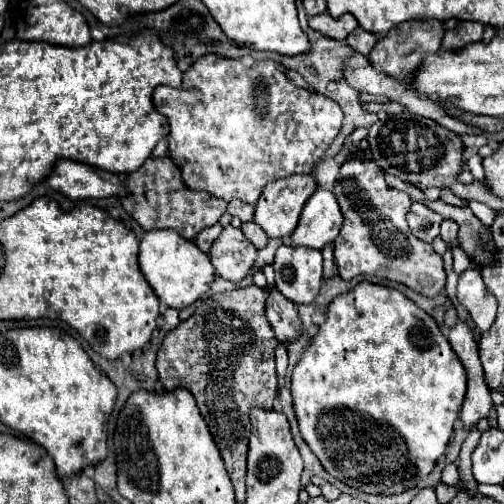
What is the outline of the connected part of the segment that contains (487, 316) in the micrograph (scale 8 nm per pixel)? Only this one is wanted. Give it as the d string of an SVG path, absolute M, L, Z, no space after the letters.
M468 268L458 278L458 300L466 306L472 322L480 332L490 330L496 318L496 298L486 288L480 272L476 268Z

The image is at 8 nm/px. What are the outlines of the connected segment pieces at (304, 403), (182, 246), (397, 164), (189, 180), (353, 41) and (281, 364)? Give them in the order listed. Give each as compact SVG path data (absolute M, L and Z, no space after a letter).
M360 282L354 290L334 298L334 302L328 308L328 320L320 326L318 334L312 338L312 344L306 348L306 352L302 354L302 358L296 364L294 374L292 374L294 410L296 410L300 432L306 440L306 444L318 456L318 460L328 470L328 474L332 474L346 486L352 486L366 494L392 496L392 494L406 492L408 488L414 488L418 482L426 480L426 476L432 472L434 464L444 458L444 450L454 432L454 422L458 420L458 414L460 414L460 408L464 402L464 394L466 394L466 370L464 370L462 362L458 360L458 356L454 354L446 336L440 332L436 320L422 308L414 306L414 302L410 302L402 292L398 292L394 288L378 286L372 282Z
M156 230L146 232L140 242L140 268L160 302L164 302L170 308L186 308L192 302L200 300L208 290L216 276L216 270L210 262L210 256L198 250L194 242L182 238L180 234L174 234L172 230Z
M408 112L396 116L384 116L376 124L372 124L368 132L368 142L374 162L380 164L386 170L386 174L398 176L400 180L406 180L418 186L420 190L432 186L448 188L462 172L464 146L460 142L460 136L436 124L430 118L414 116Z
M208 54L184 72L180 90L158 86L152 102L172 128L168 134L168 156L180 168L184 184L190 190L206 190L224 202L238 198L246 204L256 204L268 182L290 174L310 174L342 128L342 110L334 100L310 88L294 86L280 64L270 60L246 68L238 60Z
M356 28L356 30L346 38L346 42L348 42L356 52L360 52L360 54L368 56L368 54L370 54L370 50L374 48L374 44L378 42L378 36L370 34L370 32L362 30L362 28Z
M278 344L278 350L276 350L276 372L280 378L286 376L286 368L288 368L288 352L286 352L286 346L284 344Z

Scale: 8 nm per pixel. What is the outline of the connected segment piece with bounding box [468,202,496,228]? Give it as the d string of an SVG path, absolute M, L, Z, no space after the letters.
M468 202L468 206L472 208L474 216L476 216L484 226L488 226L488 228L492 226L492 222L494 222L494 218L496 218L496 214L494 214L492 208L488 208L488 206L480 204L480 202Z

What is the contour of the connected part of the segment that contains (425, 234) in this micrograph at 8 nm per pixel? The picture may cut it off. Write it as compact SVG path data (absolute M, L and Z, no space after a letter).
M412 202L412 208L406 214L406 220L412 234L422 242L432 242L438 236L438 230L442 224L442 216L420 202Z

